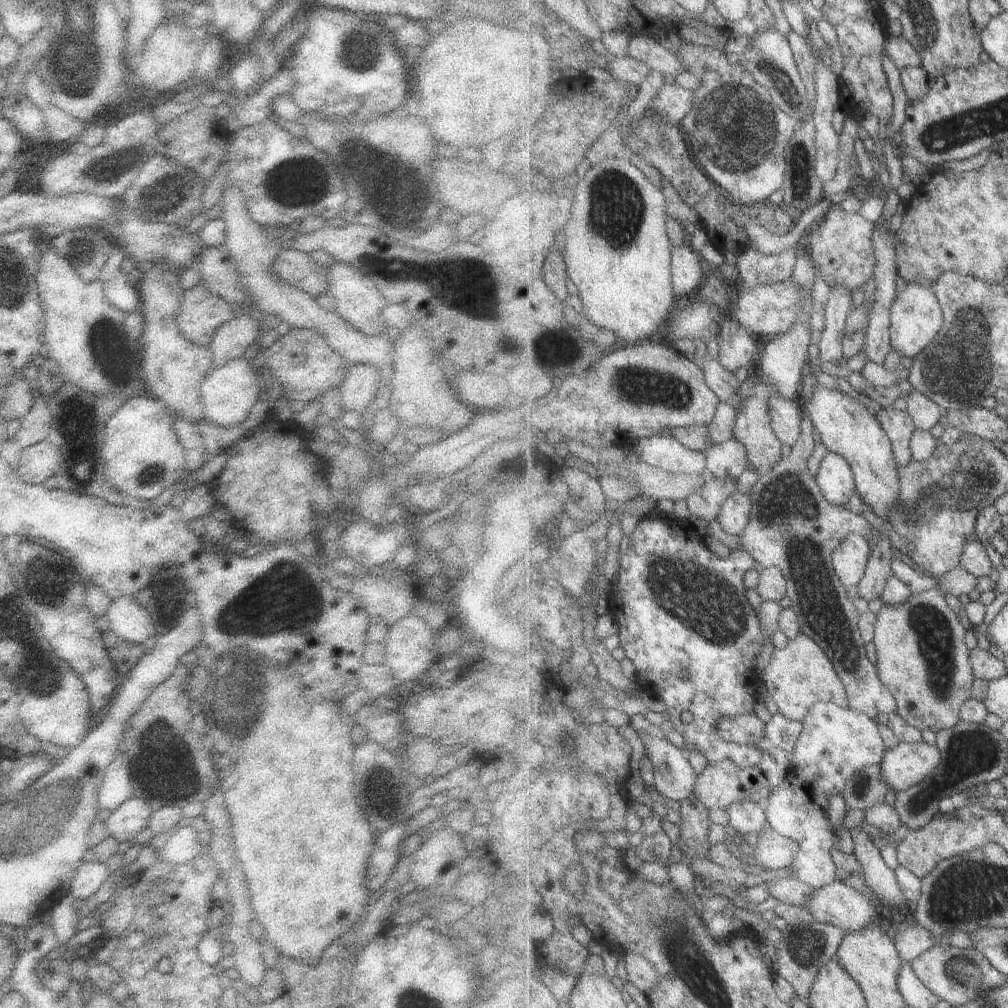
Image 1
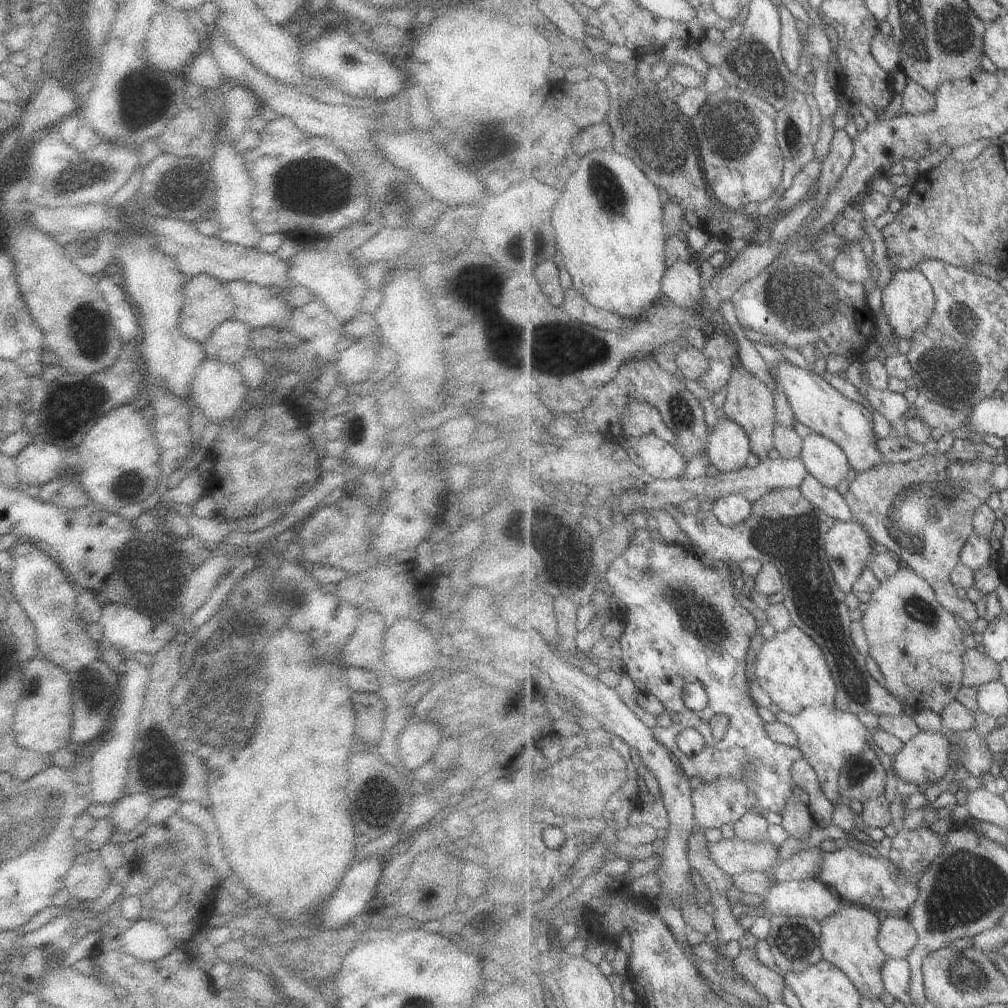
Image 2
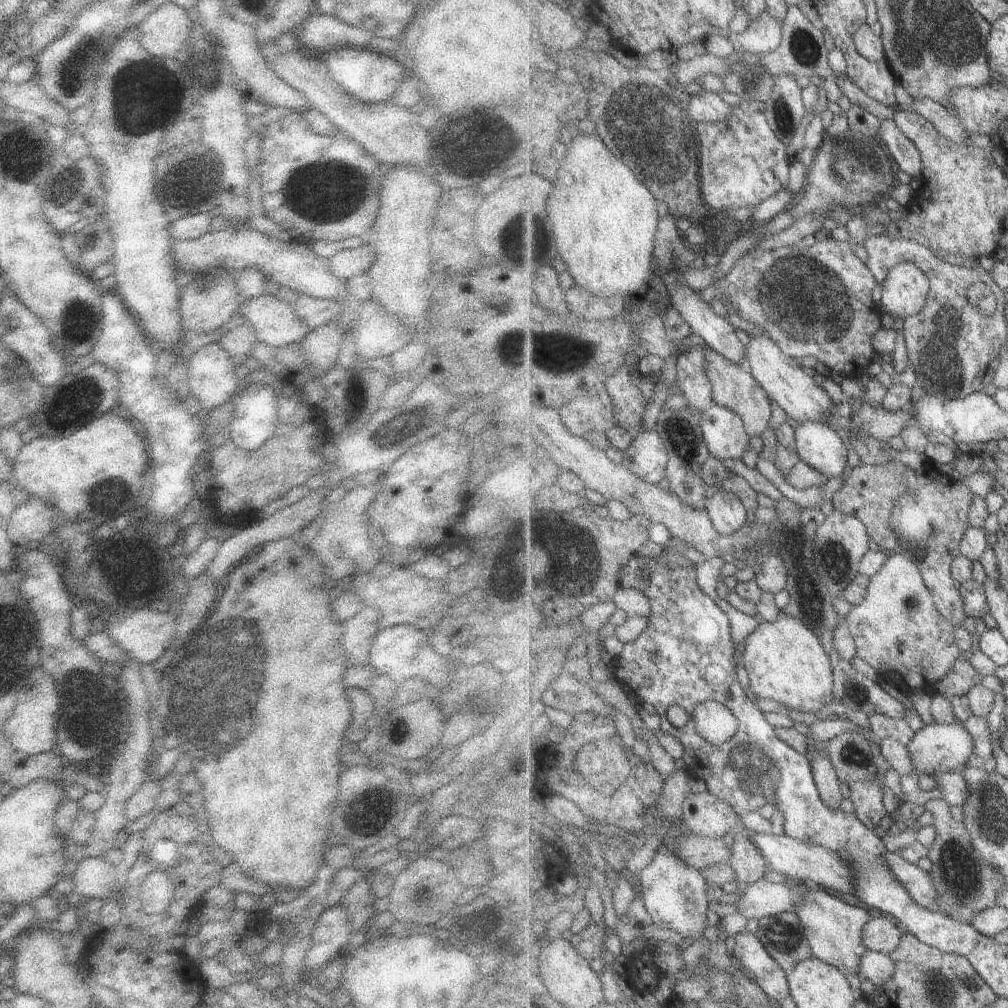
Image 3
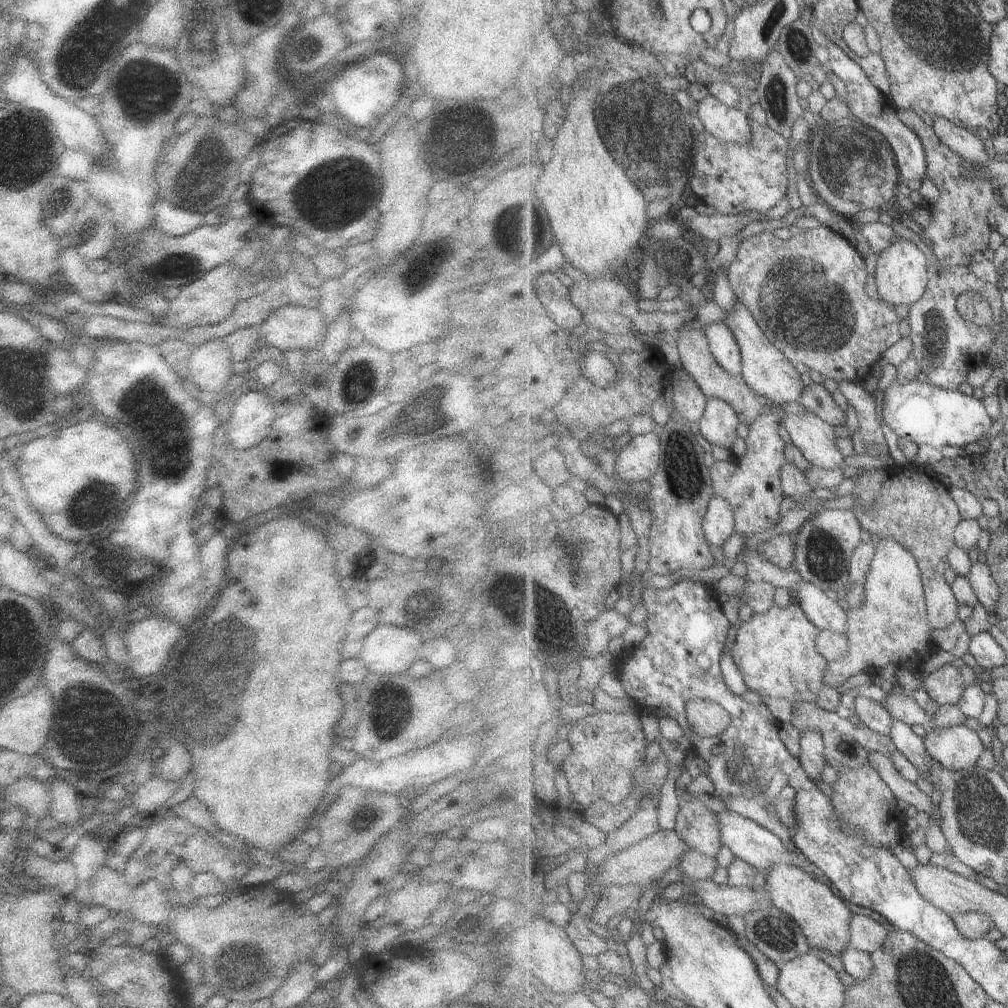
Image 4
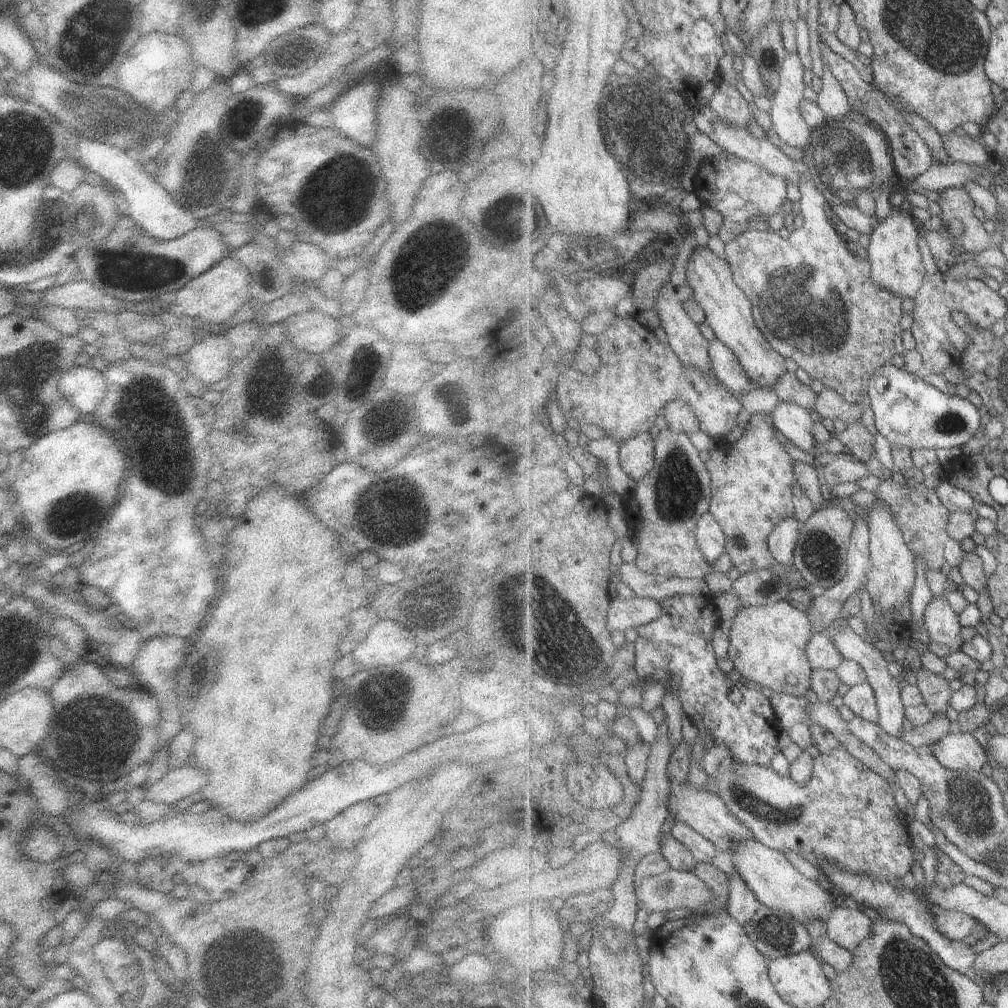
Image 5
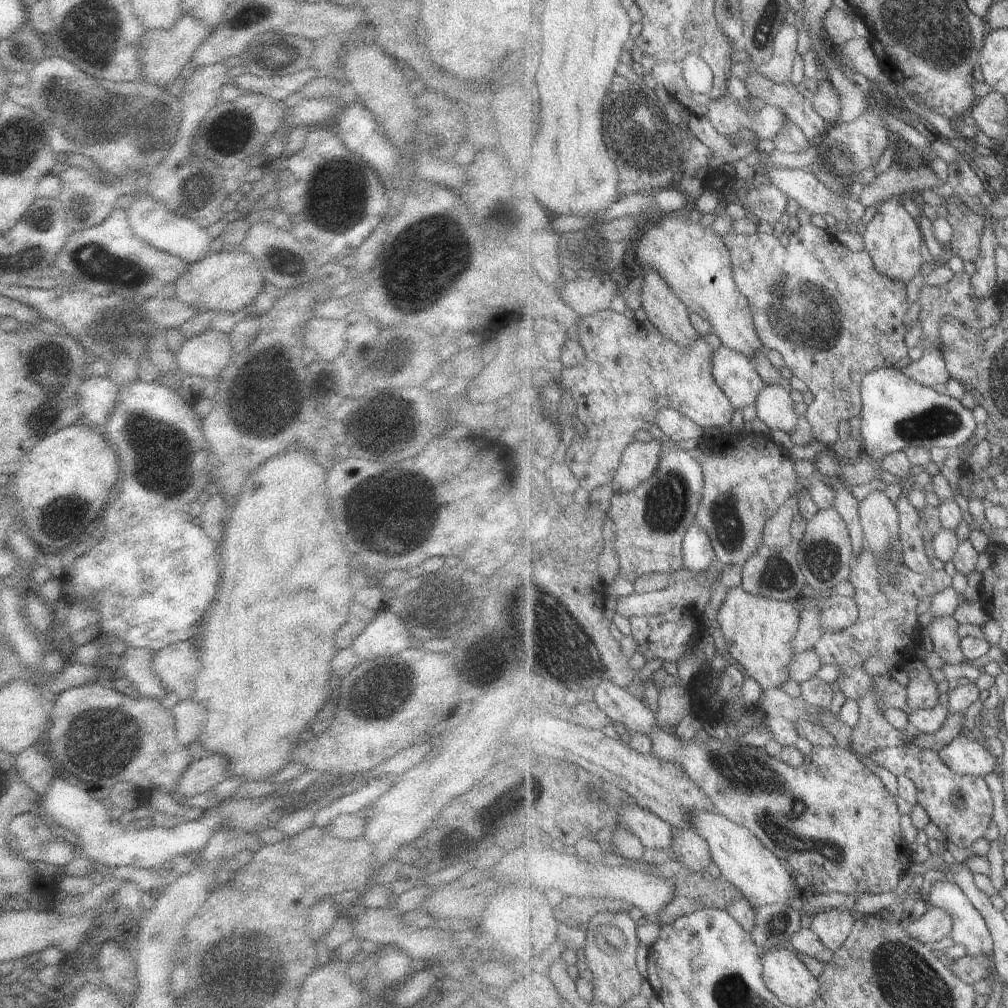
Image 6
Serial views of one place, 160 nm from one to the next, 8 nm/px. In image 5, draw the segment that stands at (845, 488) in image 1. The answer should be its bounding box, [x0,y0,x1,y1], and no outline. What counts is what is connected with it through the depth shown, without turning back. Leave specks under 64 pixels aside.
[771,401,818,453]

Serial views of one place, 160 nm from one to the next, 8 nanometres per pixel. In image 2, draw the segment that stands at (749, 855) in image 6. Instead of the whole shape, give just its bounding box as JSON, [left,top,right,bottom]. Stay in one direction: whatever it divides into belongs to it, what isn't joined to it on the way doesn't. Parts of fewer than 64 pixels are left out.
[819,902,889,1007]

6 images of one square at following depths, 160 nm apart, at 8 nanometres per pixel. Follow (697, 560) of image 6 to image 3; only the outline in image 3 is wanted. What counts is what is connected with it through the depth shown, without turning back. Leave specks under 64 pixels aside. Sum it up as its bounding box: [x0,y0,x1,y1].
[707,488,747,535]

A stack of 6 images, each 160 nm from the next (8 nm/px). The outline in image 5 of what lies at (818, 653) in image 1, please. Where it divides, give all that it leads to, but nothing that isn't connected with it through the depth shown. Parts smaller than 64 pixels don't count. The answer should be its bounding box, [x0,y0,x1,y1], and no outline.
[727,599,815,697]

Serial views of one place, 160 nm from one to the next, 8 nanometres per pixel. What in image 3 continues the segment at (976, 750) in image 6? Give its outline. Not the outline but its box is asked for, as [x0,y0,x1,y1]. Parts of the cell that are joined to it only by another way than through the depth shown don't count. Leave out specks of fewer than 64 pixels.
[907,722,975,775]

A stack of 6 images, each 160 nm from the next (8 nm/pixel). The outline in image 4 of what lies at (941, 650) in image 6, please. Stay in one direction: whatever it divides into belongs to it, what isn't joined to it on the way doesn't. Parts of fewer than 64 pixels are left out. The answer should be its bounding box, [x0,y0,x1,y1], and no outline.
[851,462,965,631]

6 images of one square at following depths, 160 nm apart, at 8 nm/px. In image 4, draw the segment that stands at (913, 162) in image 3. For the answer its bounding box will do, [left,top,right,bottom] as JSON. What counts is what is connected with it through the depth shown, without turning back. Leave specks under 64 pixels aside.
[826,41,927,182]

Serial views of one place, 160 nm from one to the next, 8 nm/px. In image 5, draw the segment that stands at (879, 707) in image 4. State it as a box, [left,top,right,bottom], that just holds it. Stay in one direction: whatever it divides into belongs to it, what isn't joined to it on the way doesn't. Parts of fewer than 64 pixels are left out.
[843,680,880,723]

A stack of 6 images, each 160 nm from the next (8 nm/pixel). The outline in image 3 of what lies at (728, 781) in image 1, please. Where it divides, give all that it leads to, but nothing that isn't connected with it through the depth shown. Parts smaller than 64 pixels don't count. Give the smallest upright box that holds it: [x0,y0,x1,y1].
[681,790,741,838]

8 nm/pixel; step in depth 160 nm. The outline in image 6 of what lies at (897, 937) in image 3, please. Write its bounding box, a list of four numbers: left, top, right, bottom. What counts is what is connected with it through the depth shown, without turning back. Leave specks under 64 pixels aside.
[810,909,858,951]

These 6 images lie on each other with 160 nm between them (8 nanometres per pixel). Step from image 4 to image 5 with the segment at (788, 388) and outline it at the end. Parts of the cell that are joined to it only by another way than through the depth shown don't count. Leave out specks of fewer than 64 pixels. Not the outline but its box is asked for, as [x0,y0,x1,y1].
[685,248,787,389]

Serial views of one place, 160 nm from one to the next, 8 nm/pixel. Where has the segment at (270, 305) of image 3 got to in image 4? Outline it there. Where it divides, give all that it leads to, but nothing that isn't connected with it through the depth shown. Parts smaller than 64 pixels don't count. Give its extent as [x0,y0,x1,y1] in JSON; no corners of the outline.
[257,302,323,354]

